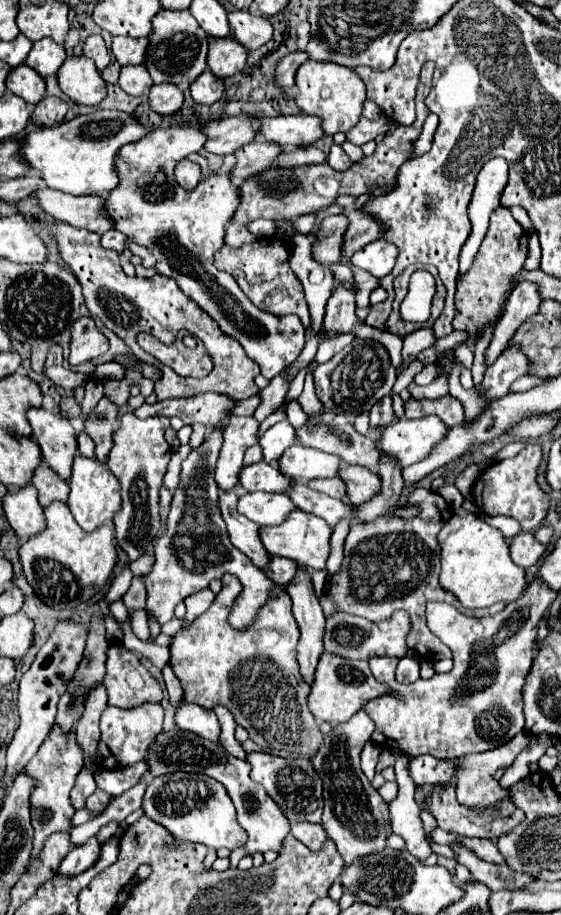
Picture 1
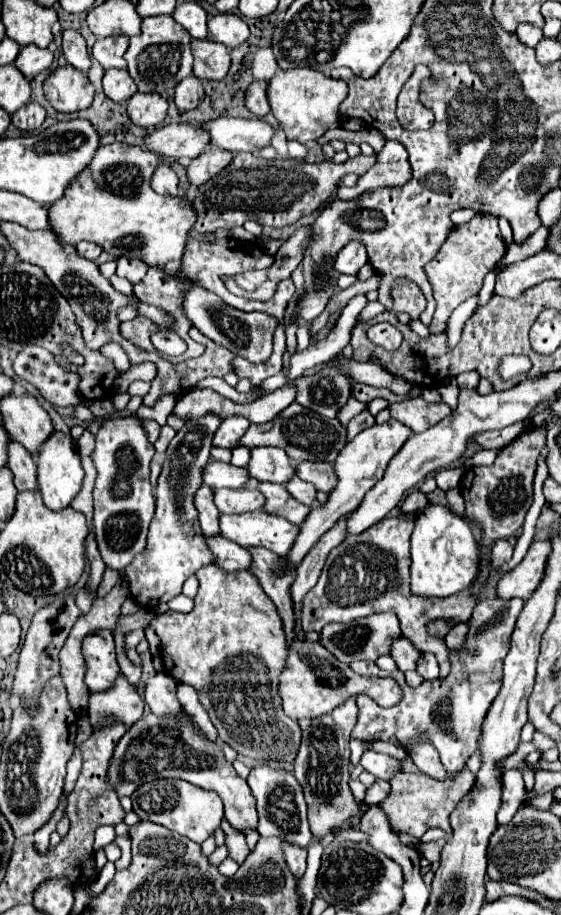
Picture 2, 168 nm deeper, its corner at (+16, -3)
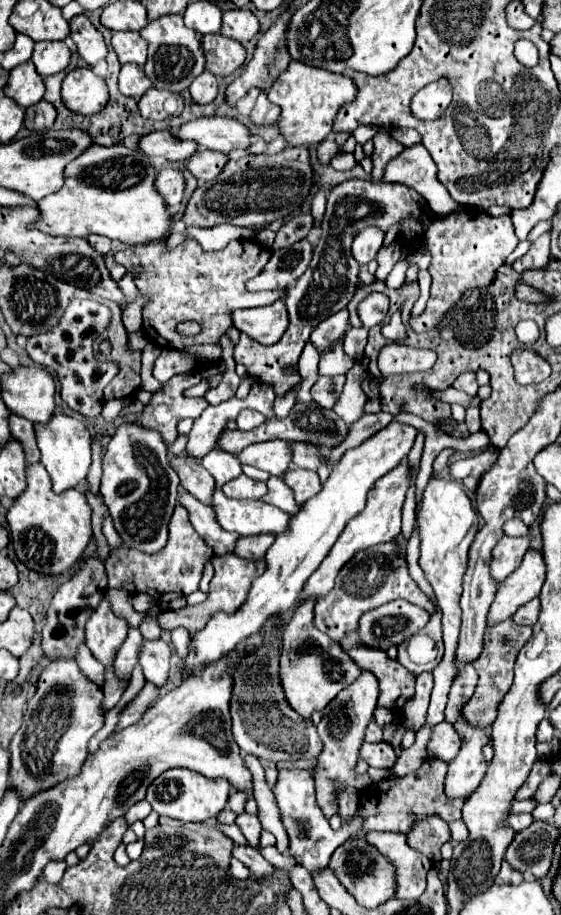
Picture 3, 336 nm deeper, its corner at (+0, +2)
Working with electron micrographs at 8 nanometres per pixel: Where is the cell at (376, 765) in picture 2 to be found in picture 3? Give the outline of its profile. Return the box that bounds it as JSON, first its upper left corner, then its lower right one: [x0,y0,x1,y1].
[360,741,396,769]

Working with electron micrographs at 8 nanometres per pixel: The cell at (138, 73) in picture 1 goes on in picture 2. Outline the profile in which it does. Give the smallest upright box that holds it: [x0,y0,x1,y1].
[104,70,136,102]

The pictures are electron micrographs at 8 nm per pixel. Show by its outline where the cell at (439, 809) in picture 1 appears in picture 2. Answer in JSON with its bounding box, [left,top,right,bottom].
[378,770,474,838]

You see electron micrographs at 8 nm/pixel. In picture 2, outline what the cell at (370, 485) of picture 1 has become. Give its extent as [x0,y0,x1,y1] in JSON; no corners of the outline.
[296,462,336,494]

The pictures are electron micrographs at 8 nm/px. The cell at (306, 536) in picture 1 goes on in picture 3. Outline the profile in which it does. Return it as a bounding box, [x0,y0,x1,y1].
[214,489,290,537]

